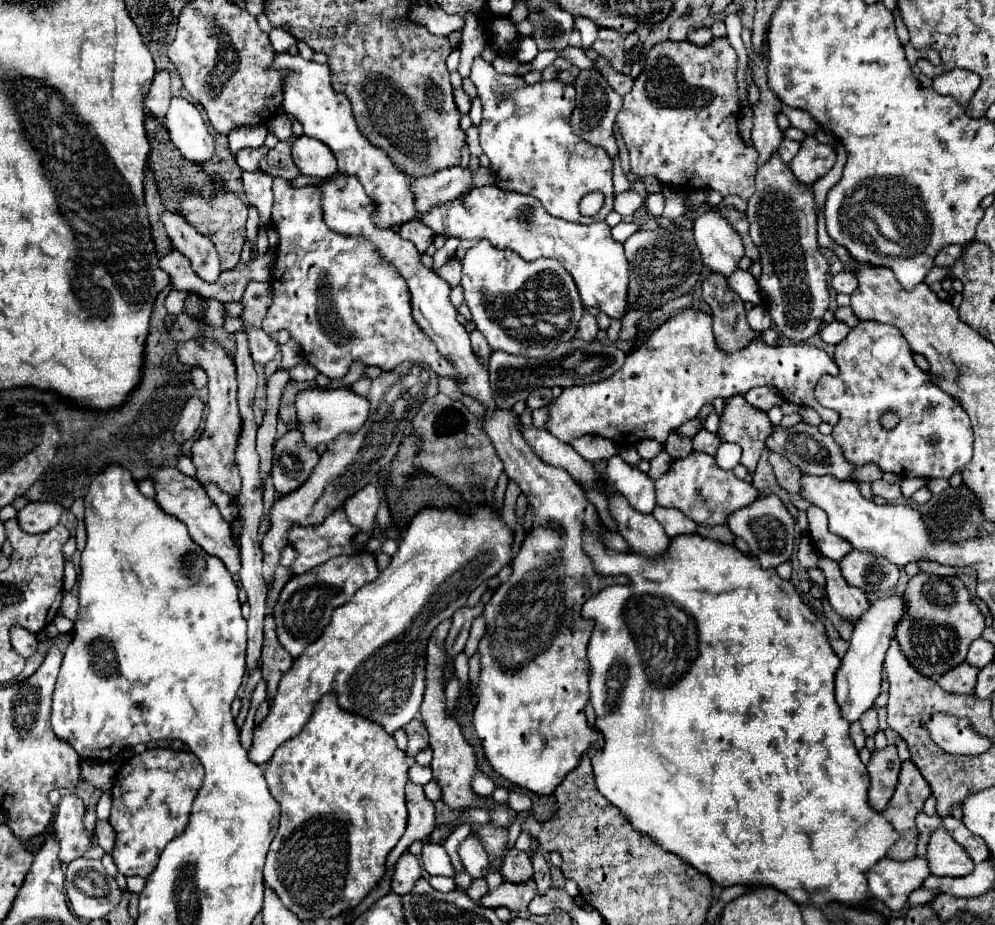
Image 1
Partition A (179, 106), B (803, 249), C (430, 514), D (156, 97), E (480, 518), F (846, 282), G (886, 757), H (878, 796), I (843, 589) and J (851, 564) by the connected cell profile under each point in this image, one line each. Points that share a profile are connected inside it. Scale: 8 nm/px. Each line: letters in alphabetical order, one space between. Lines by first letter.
A
B
C E
D
F
G H
I
J

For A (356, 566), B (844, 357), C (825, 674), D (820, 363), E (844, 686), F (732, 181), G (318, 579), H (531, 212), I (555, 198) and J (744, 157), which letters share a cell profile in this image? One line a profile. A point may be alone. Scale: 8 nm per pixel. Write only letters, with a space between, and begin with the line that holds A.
A G
B
C
D
E
F J
H
I

